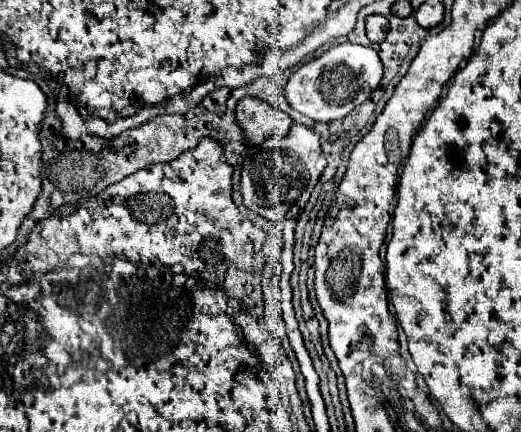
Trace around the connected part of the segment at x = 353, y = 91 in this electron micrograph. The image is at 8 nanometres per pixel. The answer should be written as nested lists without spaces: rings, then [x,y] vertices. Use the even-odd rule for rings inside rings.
[[[343,43],[293,71],[285,87],[285,97],[295,111],[313,121],[335,121],[345,117],[355,105],[363,103],[377,89],[381,75],[383,65],[371,47]]]

